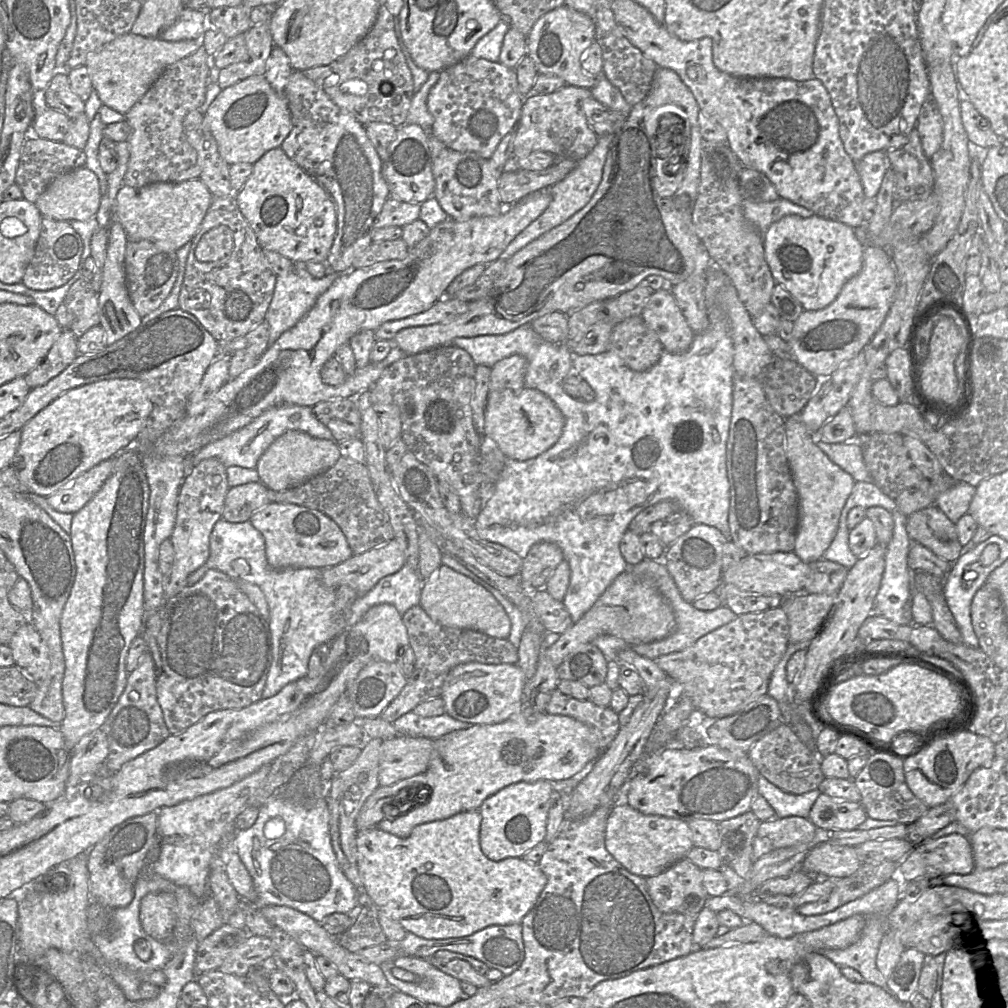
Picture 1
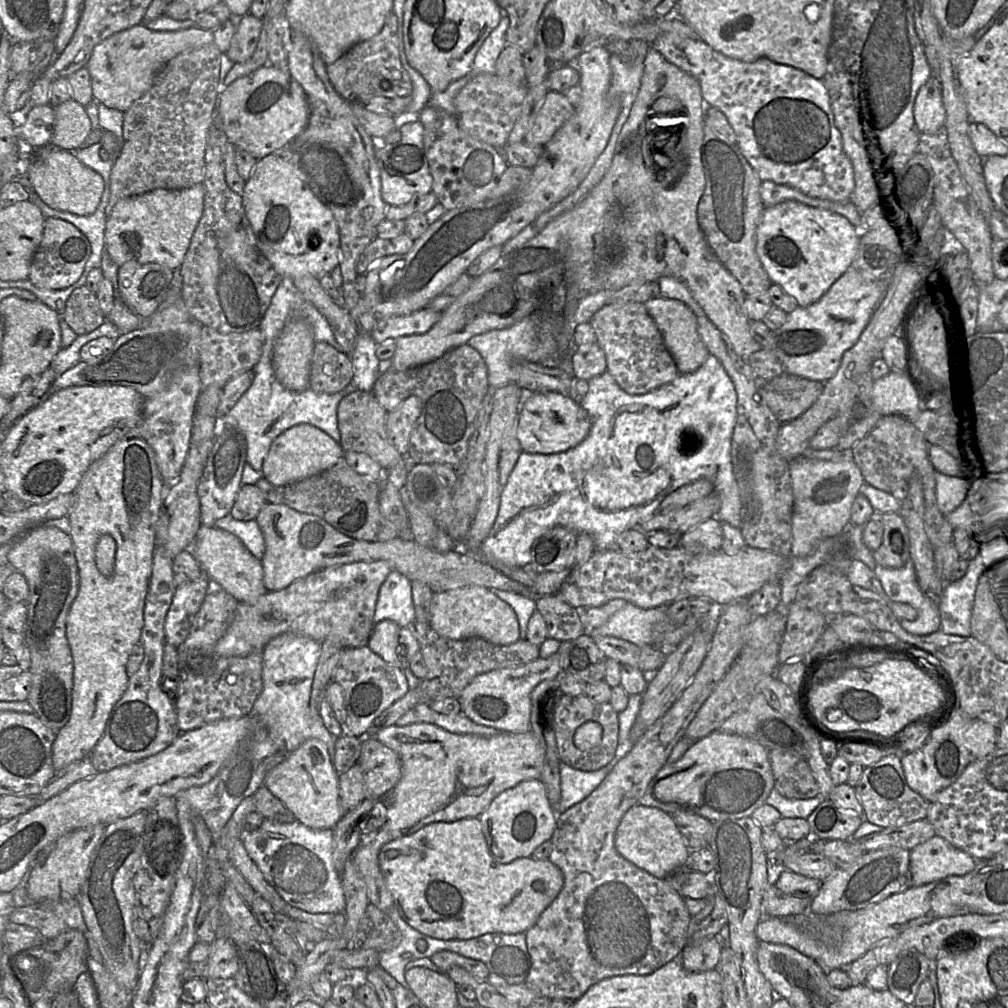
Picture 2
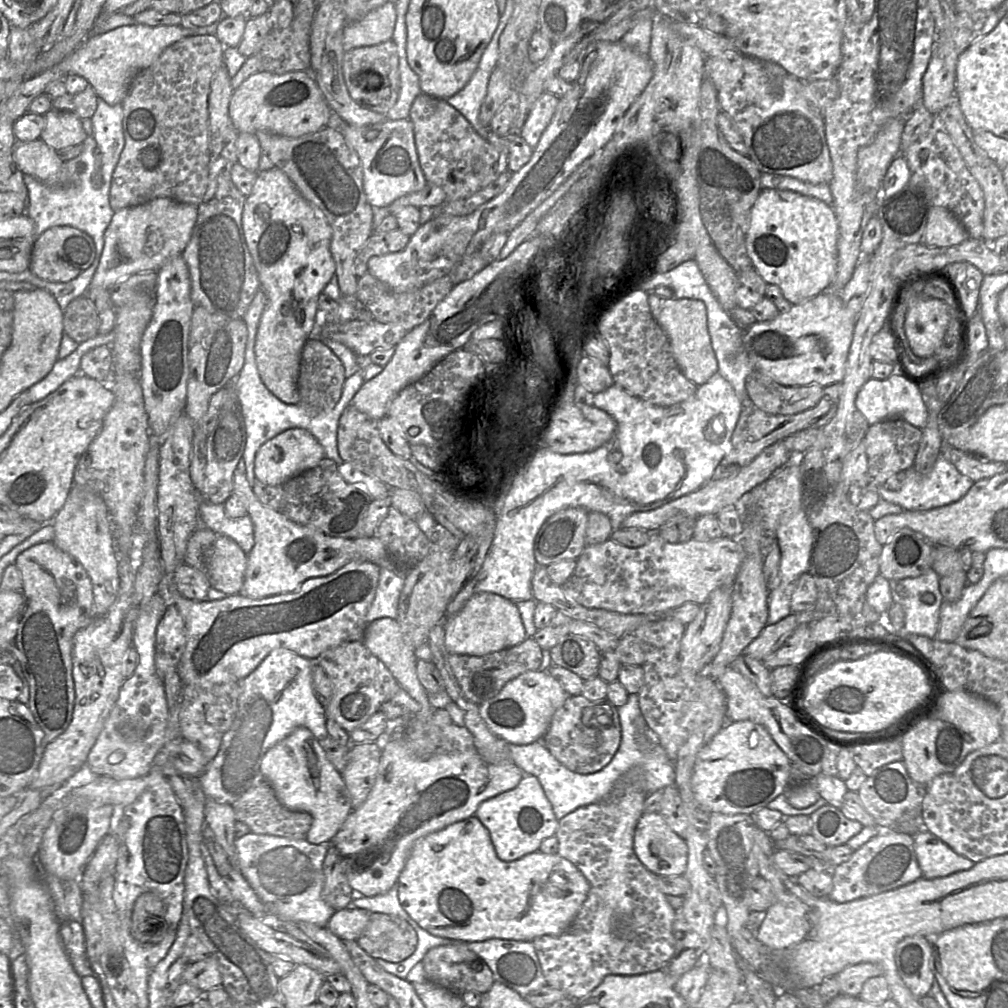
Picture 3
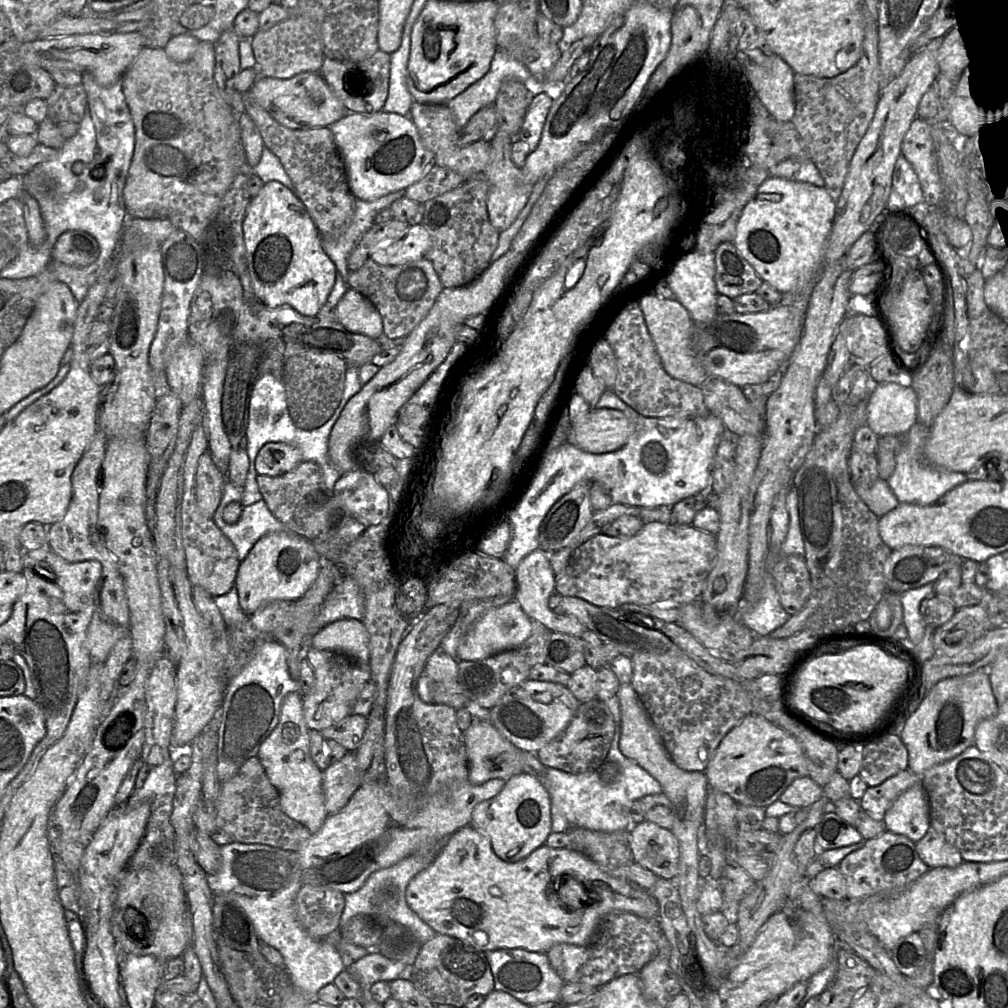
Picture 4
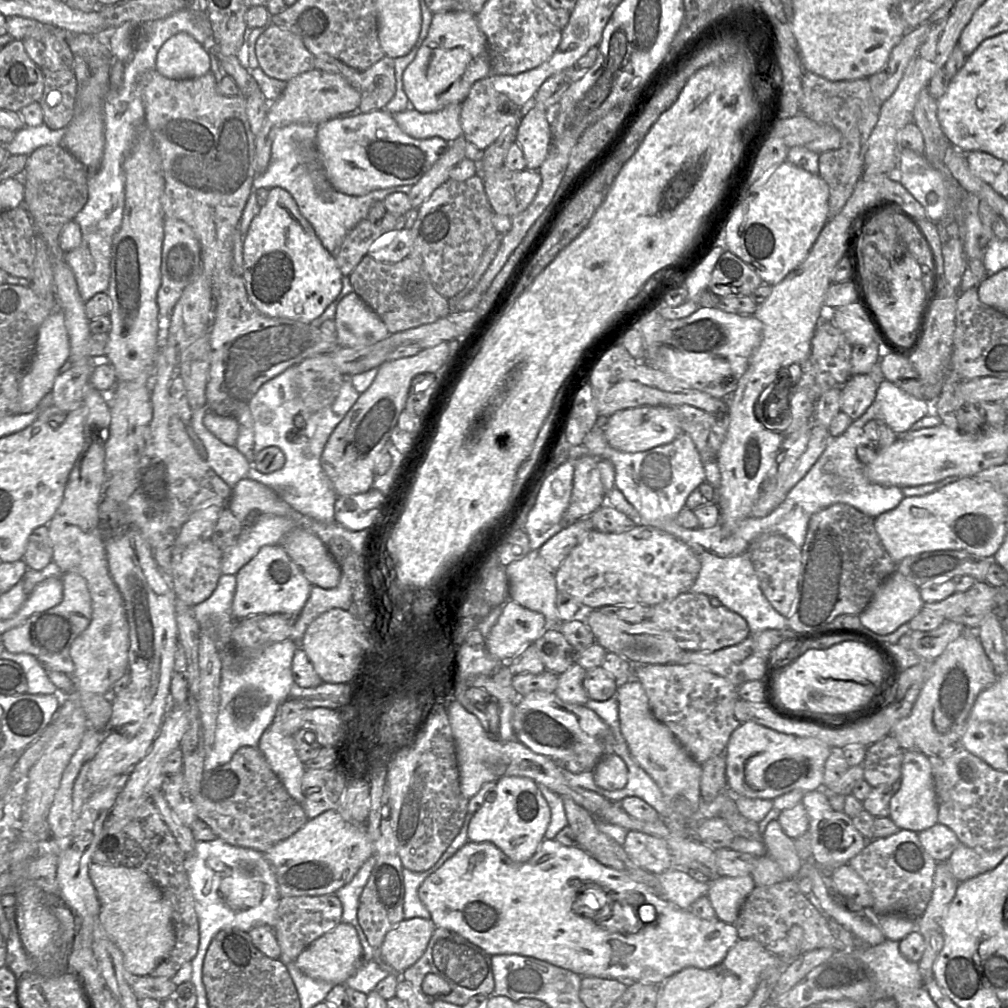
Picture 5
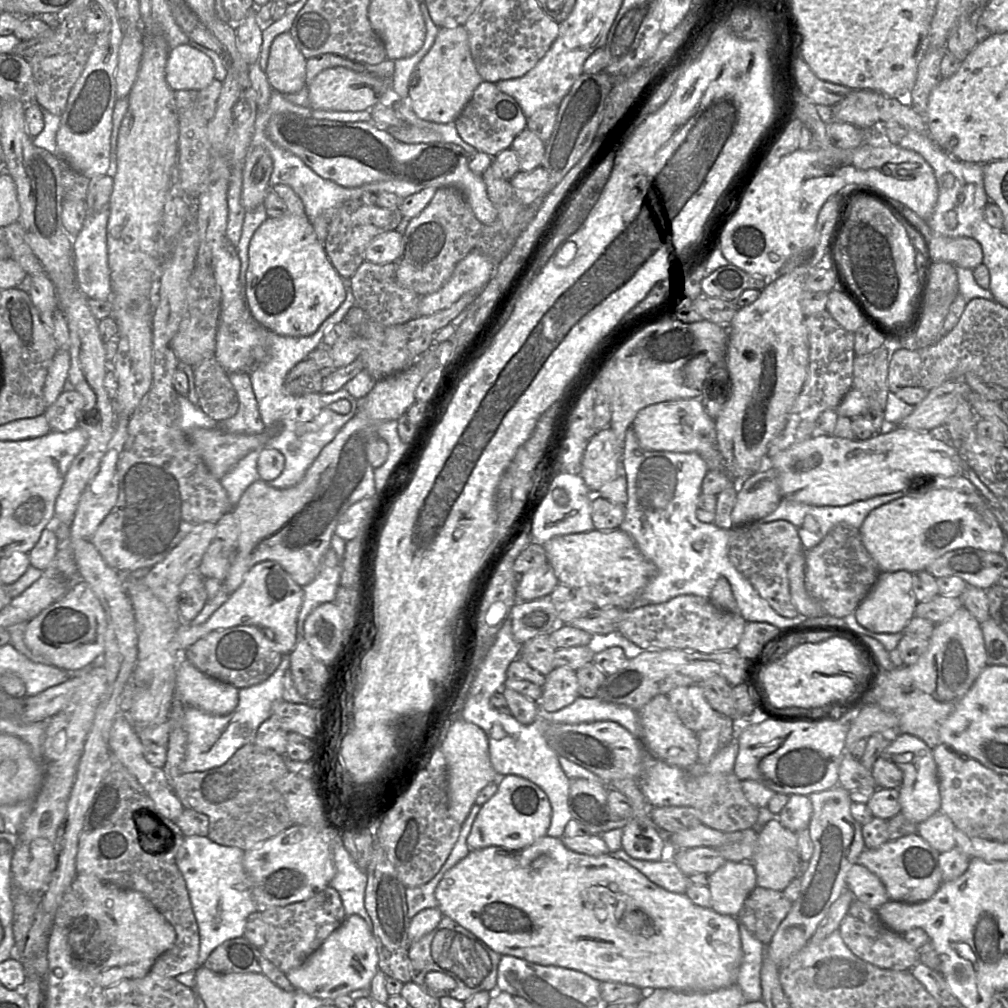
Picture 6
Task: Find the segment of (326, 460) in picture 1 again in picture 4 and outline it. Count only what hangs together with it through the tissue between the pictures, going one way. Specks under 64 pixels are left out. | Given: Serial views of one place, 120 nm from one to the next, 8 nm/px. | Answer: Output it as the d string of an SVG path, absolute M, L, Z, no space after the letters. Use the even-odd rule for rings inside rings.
M270 442L259 450L255 470L258 475L276 477L295 469L302 462L301 451L295 445Z

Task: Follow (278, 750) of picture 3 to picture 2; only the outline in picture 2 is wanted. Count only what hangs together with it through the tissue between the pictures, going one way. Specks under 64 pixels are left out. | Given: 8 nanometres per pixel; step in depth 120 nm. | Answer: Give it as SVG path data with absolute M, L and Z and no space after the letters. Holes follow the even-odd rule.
M310 738L267 773L264 785L297 821L312 829L333 829L344 815L339 803L338 777L326 744L319 739Z

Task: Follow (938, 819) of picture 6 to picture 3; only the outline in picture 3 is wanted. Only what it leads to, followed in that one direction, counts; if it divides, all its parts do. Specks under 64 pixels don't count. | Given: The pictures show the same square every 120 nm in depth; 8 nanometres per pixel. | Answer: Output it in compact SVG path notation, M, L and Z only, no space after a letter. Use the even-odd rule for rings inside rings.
M926 829L917 832L913 839L917 862L925 879L946 877L974 865Z

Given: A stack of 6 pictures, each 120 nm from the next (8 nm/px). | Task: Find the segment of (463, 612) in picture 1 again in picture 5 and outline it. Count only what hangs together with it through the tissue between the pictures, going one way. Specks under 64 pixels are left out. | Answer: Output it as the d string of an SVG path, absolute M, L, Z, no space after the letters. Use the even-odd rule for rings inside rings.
M508 599L488 634L486 647L495 658L509 661L542 635L546 629L546 623L543 614L524 608Z

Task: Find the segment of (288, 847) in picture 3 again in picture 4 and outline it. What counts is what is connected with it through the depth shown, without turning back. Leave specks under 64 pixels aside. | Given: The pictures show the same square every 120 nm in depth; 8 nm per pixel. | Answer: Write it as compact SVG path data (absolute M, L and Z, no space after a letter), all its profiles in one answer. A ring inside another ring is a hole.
M233 842L220 846L222 863L214 874L207 875L206 881L213 894L224 895L239 906L251 920L255 932L262 941L277 949L284 960L284 967L295 988L315 999L317 992L333 983L344 969L344 962L337 946L331 940L314 939L300 925L295 914L295 898L303 885L302 871L297 852L283 850L263 844Z

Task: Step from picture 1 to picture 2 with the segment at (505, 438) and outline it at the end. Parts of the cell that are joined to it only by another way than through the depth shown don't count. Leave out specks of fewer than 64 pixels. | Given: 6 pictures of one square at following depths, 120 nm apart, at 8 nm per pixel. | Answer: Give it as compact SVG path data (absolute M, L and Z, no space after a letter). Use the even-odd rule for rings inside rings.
M524 391L518 413L517 437L528 453L554 454L580 444L589 434L588 413L570 395L555 391Z

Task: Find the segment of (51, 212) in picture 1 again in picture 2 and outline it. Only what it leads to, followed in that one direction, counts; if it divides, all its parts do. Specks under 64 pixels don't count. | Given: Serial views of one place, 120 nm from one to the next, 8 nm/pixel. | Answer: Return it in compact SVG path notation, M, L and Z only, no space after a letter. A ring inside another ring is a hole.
M52 144L29 154L25 162L25 175L31 188L49 207L79 216L93 214L104 192L104 180L99 173L82 164L74 151L62 150Z

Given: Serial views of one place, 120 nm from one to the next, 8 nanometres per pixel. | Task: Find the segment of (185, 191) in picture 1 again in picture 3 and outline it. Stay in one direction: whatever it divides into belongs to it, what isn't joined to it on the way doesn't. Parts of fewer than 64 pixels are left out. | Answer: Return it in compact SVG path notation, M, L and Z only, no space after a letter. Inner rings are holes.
M167 197L115 211L104 233L103 253L89 288L110 289L130 275L160 270L170 258L184 252L197 217L198 206Z

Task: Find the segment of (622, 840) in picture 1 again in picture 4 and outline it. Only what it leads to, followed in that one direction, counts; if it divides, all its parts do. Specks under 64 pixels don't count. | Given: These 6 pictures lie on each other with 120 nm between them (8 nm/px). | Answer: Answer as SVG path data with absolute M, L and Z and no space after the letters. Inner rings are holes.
M648 821L632 825L629 846L634 863L660 879L675 881L679 871L679 845L670 830Z

